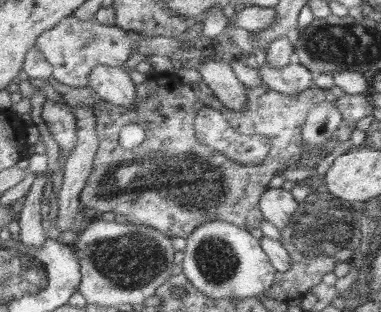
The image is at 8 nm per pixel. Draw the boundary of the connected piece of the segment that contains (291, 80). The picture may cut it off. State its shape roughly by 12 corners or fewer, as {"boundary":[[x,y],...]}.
{"boundary":[[294,61],[285,69],[264,64],[263,84],[291,95],[315,88],[315,76]]}

